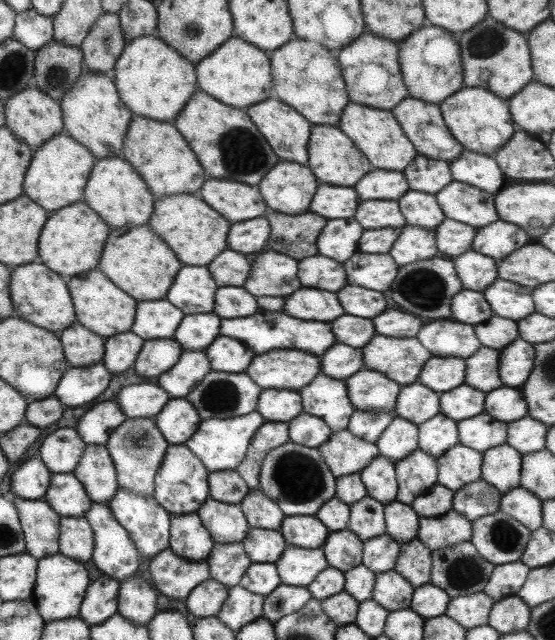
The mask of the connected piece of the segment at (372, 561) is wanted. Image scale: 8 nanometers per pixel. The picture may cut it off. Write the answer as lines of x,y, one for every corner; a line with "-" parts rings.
381,534
363,542
361,564
374,574
392,570
395,565
399,543
389,534

